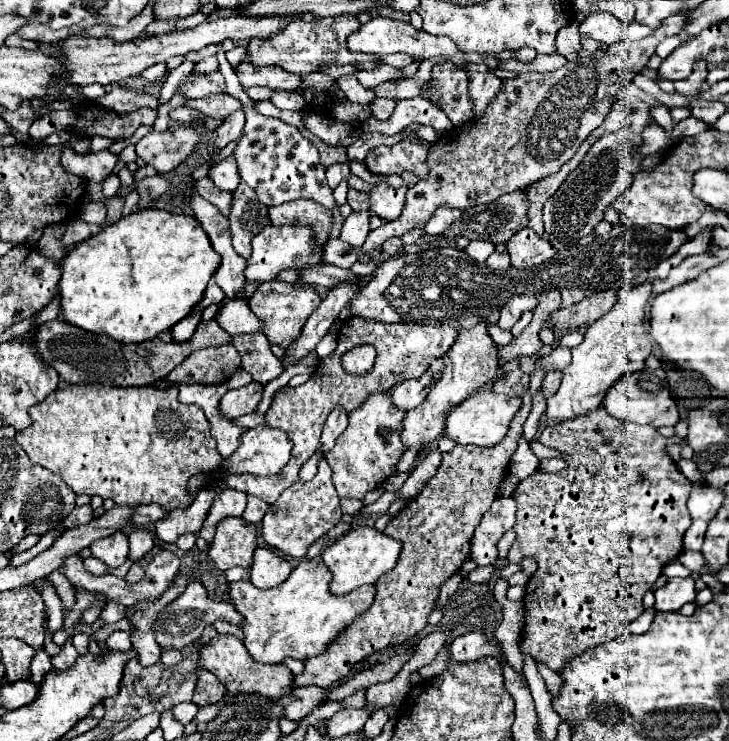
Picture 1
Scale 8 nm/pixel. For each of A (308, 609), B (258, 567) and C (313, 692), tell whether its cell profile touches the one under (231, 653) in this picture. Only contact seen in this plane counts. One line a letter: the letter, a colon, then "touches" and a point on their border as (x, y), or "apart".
A: touches (254, 659)
B: apart
C: touches (288, 695)

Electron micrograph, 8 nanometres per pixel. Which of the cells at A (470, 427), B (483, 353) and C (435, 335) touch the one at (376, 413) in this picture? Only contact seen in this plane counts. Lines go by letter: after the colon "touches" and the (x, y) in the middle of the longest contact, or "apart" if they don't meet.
A: apart
B: touches (400, 430)
C: touches (365, 399)

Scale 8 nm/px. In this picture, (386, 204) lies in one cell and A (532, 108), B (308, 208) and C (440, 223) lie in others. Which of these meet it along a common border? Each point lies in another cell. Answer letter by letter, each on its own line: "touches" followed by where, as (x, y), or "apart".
A: touches (402, 209)
B: apart
C: apart

